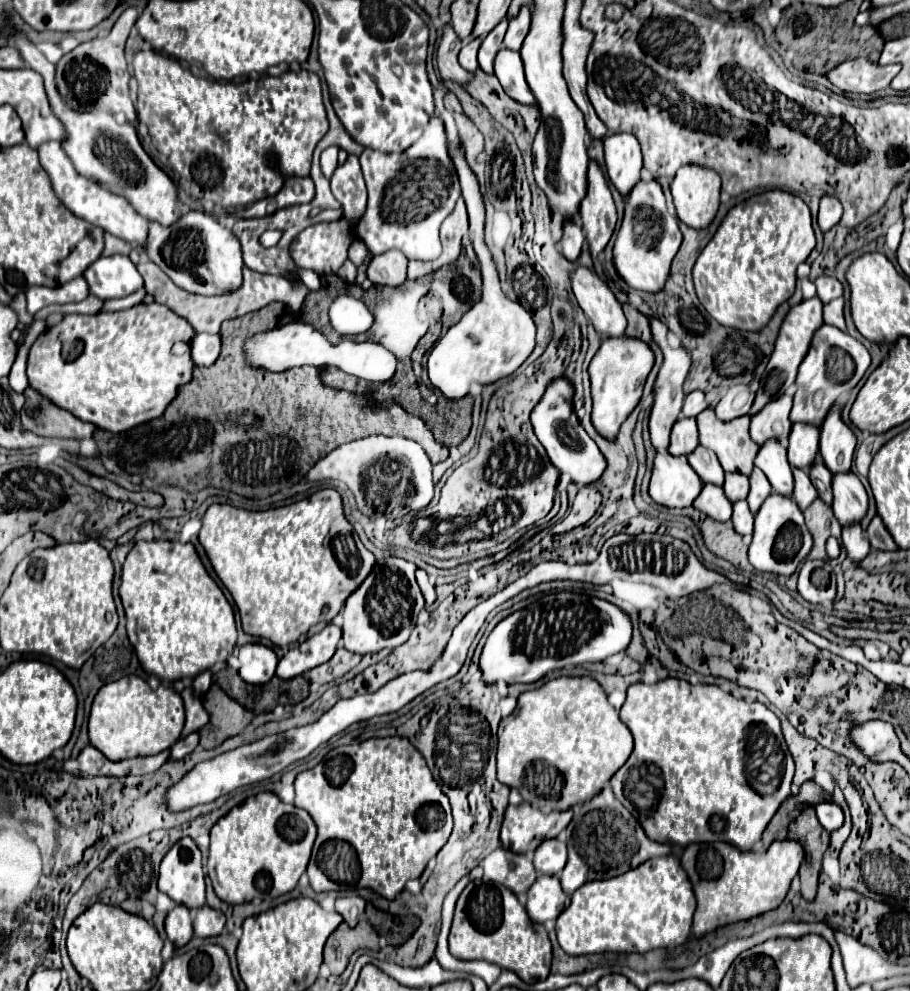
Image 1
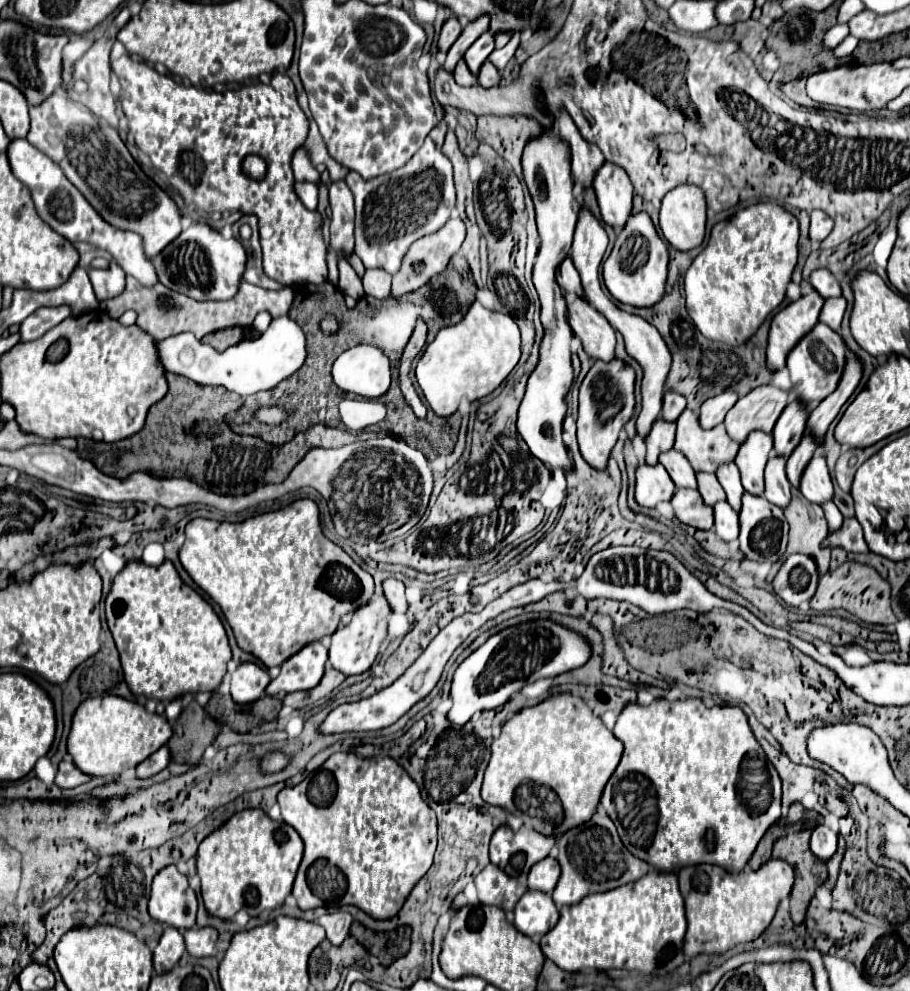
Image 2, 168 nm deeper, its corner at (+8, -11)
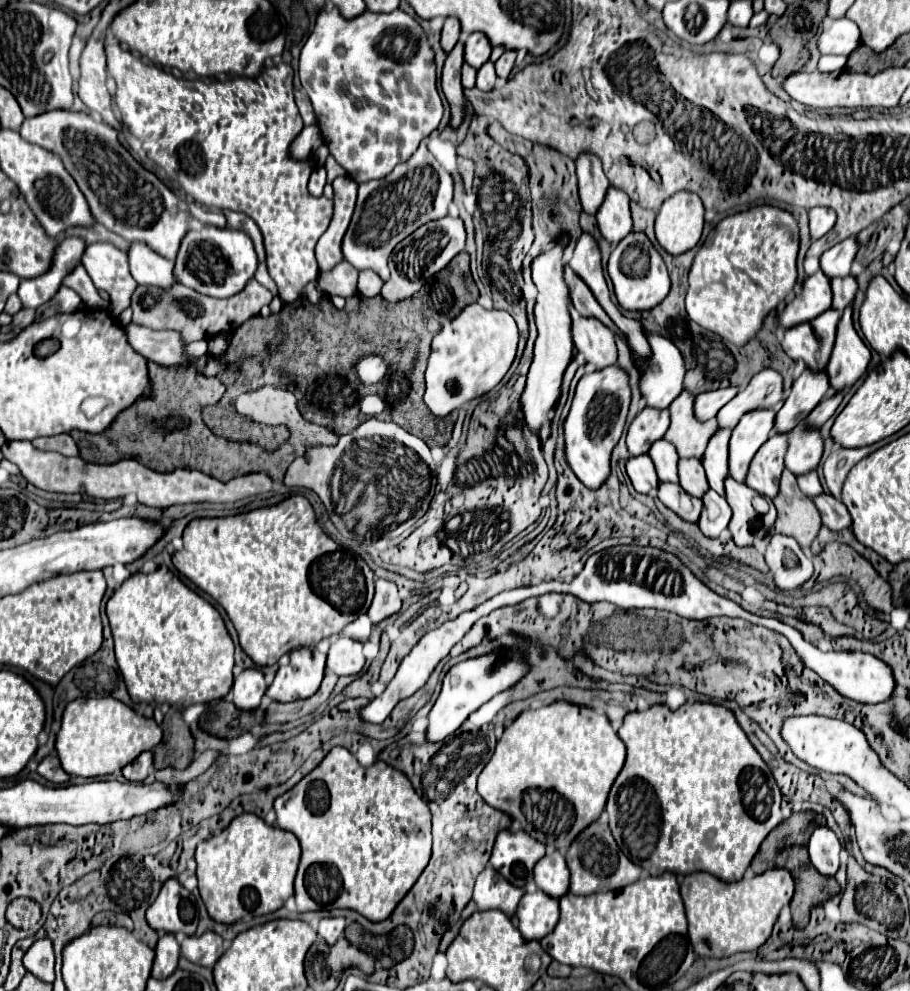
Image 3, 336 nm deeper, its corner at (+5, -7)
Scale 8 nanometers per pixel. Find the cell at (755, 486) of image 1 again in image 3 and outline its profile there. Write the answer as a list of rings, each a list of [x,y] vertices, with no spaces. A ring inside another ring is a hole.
[[[719,427],[709,443],[707,443],[707,449],[703,453],[703,469],[705,469],[705,475],[707,475],[707,481],[709,481],[709,487],[717,493],[723,495],[723,481],[727,477],[727,445],[729,445],[729,433],[731,429],[727,427]]]

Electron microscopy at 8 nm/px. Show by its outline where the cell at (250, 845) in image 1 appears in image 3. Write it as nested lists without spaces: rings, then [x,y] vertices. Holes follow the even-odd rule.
[[[253,813],[235,817],[219,835],[199,843],[195,851],[199,895],[211,919],[231,925],[281,909],[293,895],[299,855],[301,847],[293,833],[271,827]]]

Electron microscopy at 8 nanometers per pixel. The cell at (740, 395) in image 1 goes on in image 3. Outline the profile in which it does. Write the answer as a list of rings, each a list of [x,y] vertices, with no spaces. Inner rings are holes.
[[[725,387],[725,389],[717,389],[717,391],[709,391],[709,393],[699,393],[695,397],[695,417],[699,421],[713,419],[717,415],[717,411],[725,403],[729,403],[735,395],[737,395],[737,387]]]

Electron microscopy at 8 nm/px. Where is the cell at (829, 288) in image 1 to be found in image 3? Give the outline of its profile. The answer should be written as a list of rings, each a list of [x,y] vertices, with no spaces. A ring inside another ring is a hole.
[[[847,237],[843,241],[839,241],[837,245],[833,245],[831,249],[827,249],[821,257],[821,269],[827,277],[845,277],[849,275],[851,263],[855,259],[859,251],[859,241],[857,237]]]

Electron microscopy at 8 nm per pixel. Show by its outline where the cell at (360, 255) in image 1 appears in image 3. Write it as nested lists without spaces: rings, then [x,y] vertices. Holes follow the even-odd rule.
[[[341,261],[331,271],[319,273],[317,281],[323,293],[329,297],[351,297],[357,293],[357,269],[353,269],[347,261]]]

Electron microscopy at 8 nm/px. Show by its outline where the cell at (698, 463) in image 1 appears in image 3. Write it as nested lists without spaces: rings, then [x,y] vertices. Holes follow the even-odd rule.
[[[665,439],[655,441],[647,453],[655,465],[659,481],[677,483],[677,451]]]

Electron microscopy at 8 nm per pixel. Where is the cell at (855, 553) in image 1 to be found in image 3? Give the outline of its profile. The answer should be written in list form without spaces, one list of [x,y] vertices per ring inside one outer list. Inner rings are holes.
[[[809,471],[805,475],[797,475],[797,485],[807,497],[815,497],[815,495],[823,493],[823,487],[821,487],[819,477],[817,477],[815,471]]]

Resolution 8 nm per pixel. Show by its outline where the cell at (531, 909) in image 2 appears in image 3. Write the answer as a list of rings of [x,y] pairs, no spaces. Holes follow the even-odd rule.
[[[543,891],[525,893],[517,909],[519,931],[525,941],[541,941],[549,935],[559,921],[559,903]]]

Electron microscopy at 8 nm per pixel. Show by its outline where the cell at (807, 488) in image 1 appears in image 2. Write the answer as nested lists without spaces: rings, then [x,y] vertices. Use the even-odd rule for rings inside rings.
[[[770,457],[766,465],[766,493],[764,497],[786,509],[790,505],[792,493],[790,493],[790,483],[786,479],[786,459],[784,457]]]

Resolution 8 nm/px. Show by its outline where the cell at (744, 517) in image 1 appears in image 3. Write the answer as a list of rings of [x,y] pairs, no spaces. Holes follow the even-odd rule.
[[[709,489],[701,497],[701,501],[703,501],[703,511],[701,511],[697,525],[705,537],[719,537],[721,531],[727,529],[727,525],[729,525],[731,509],[729,509],[725,497],[713,493],[713,489]]]

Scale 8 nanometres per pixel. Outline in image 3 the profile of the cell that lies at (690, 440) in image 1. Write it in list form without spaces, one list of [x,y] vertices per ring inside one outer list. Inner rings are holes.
[[[645,407],[629,425],[627,429],[627,449],[629,453],[641,455],[649,451],[649,445],[665,435],[669,427],[669,411],[667,409],[653,409]]]

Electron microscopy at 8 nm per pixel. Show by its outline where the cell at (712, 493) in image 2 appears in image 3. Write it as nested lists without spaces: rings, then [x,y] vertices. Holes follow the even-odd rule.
[[[679,459],[677,463],[679,469],[679,485],[693,497],[701,497],[705,489],[709,489],[705,481],[705,471],[701,469],[699,459]]]

